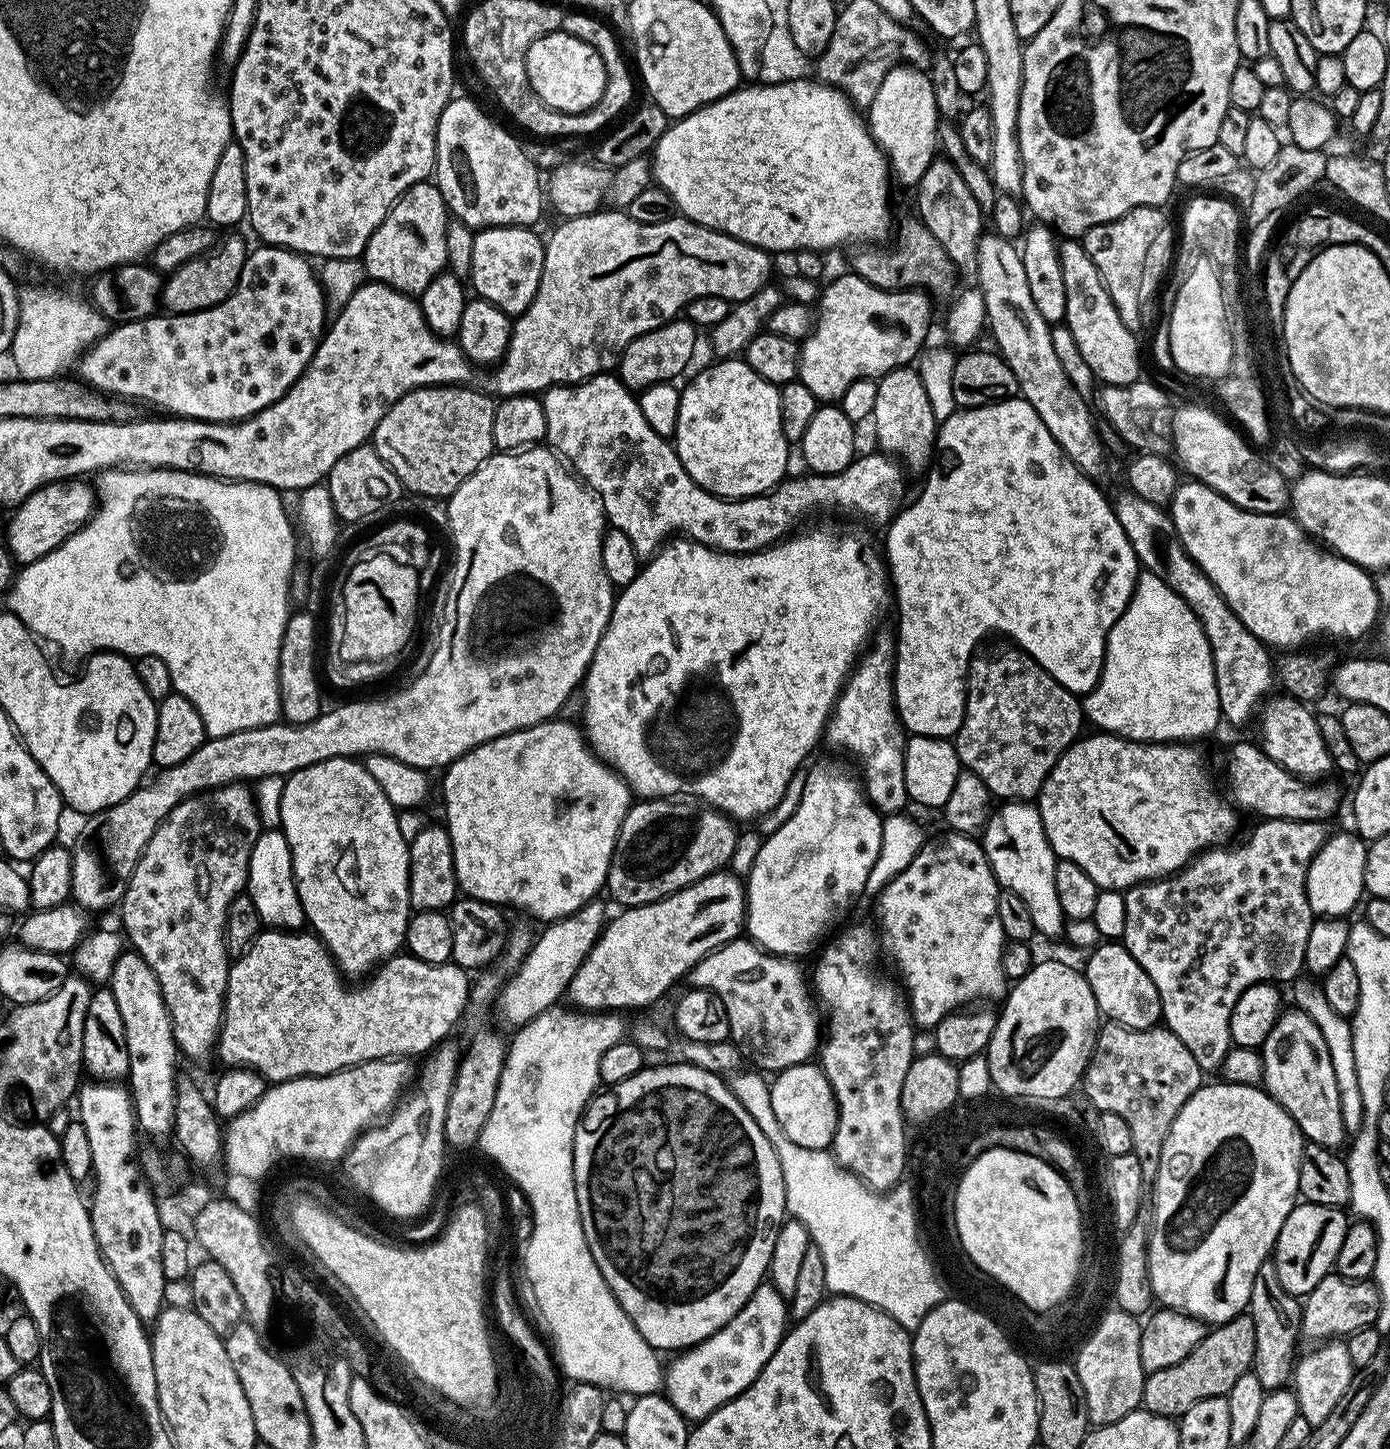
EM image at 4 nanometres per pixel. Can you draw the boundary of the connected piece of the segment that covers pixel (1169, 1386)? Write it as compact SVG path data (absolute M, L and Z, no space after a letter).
M1247 1314L1230 1318L1230 1322L1208 1330L1198 1346L1182 1358L1182 1362L1174 1362L1174 1366L1166 1366L1166 1370L1154 1370L1145 1375L1140 1399L1143 1411L1179 1418L1190 1410L1190 1406L1202 1402L1202 1398L1227 1396L1234 1382L1251 1369L1253 1358L1254 1318Z

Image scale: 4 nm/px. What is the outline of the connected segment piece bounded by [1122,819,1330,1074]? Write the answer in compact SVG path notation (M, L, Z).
M1261 819L1256 823L1260 824L1253 826L1252 833L1245 840L1237 839L1232 842L1237 842L1237 844L1229 843L1227 846L1205 848L1203 852L1193 856L1183 868L1173 872L1172 875L1162 876L1159 880L1150 880L1146 884L1135 884L1133 888L1124 892L1126 902L1126 926L1122 937L1124 949L1136 959L1138 966L1142 966L1142 970L1146 970L1146 974L1150 974L1150 982L1158 986L1163 1023L1174 1034L1178 1034L1182 1042L1186 1042L1186 1050L1194 1054L1194 1062L1198 1062L1201 1073L1204 1074L1212 1071L1215 1073L1221 1067L1228 1052L1234 1047L1230 1034L1230 1014L1234 1014L1234 1002L1238 1002L1242 990L1261 982L1295 981L1304 968L1306 938L1310 938L1310 926L1314 919L1314 914L1310 910L1310 902L1306 898L1306 874L1314 854L1324 845L1330 835L1330 829L1327 828L1329 825L1323 820Z

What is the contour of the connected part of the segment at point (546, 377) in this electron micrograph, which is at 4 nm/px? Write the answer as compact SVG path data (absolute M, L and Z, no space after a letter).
M601 210L589 216L564 218L559 223L546 236L538 294L534 294L528 309L515 317L504 359L489 371L492 373L486 388L497 397L543 394L558 384L578 384L592 376L611 373L634 338L677 319L692 300L703 296L717 296L729 302L745 300L769 283L771 277L768 275L773 257L763 248L685 220L679 214L666 222L647 224L634 222L624 210Z

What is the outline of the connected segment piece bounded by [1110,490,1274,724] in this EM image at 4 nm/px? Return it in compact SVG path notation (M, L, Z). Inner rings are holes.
M1121 490L1116 497L1113 495L1110 503L1118 518L1118 526L1122 526L1122 534L1126 534L1134 550L1137 565L1143 571L1162 578L1162 582L1166 582L1166 586L1170 586L1170 590L1174 590L1174 594L1182 597L1186 606L1194 610L1210 642L1221 717L1232 724L1244 724L1251 716L1253 719L1265 703L1266 697L1273 691L1274 660L1268 657L1269 649L1261 640L1254 638L1254 634L1250 634L1250 630L1246 630L1242 622L1238 622L1234 610L1226 606L1214 582L1210 582L1210 578L1206 578L1206 574L1194 563L1190 554L1186 554L1174 530L1172 517L1161 505L1146 502L1146 498L1138 498L1138 494L1127 490Z

